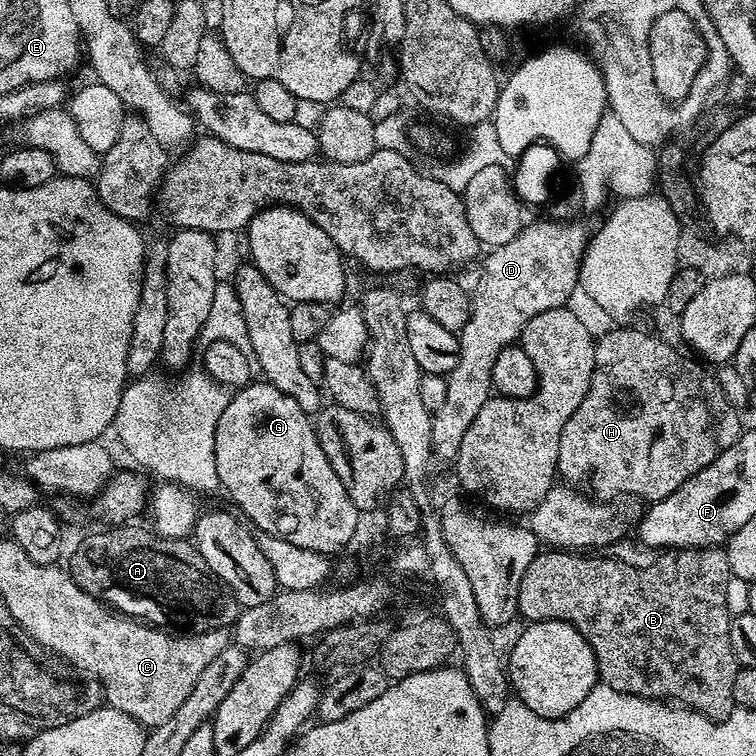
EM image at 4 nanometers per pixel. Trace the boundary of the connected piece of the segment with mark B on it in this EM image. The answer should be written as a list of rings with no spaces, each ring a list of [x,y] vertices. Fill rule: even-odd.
[[[713,546],[710,548],[673,548],[659,553],[660,556],[653,564],[645,568],[635,568],[632,564],[623,564],[620,560],[603,560],[600,554],[577,554],[572,550],[544,550],[536,555],[534,562],[526,566],[526,570],[520,579],[518,590],[517,613],[525,616],[525,621],[537,620],[561,620],[570,626],[574,626],[586,638],[586,642],[592,648],[596,659],[596,670],[599,679],[608,684],[614,690],[625,692],[631,696],[642,696],[645,700],[659,700],[661,702],[679,702],[687,706],[693,712],[701,712],[710,719],[726,720],[737,707],[734,698],[734,678],[738,671],[738,665],[734,658],[734,650],[730,646],[730,611],[728,612],[728,580],[733,579],[728,561],[728,553],[723,547]]]

